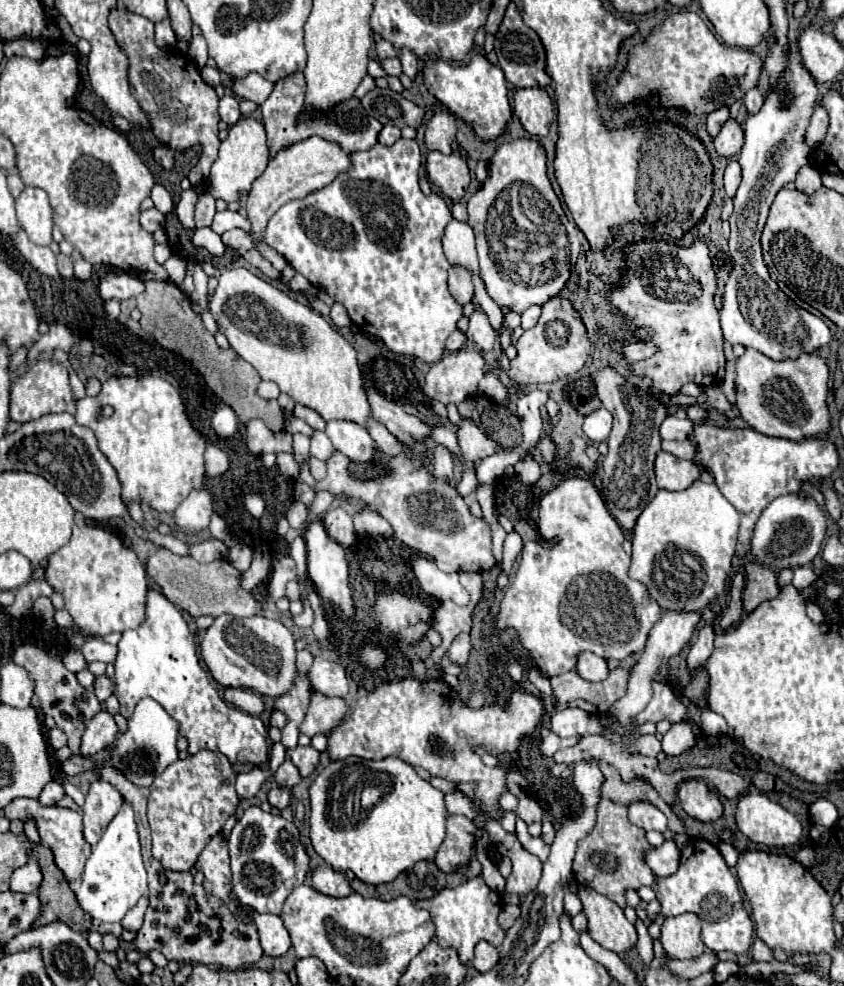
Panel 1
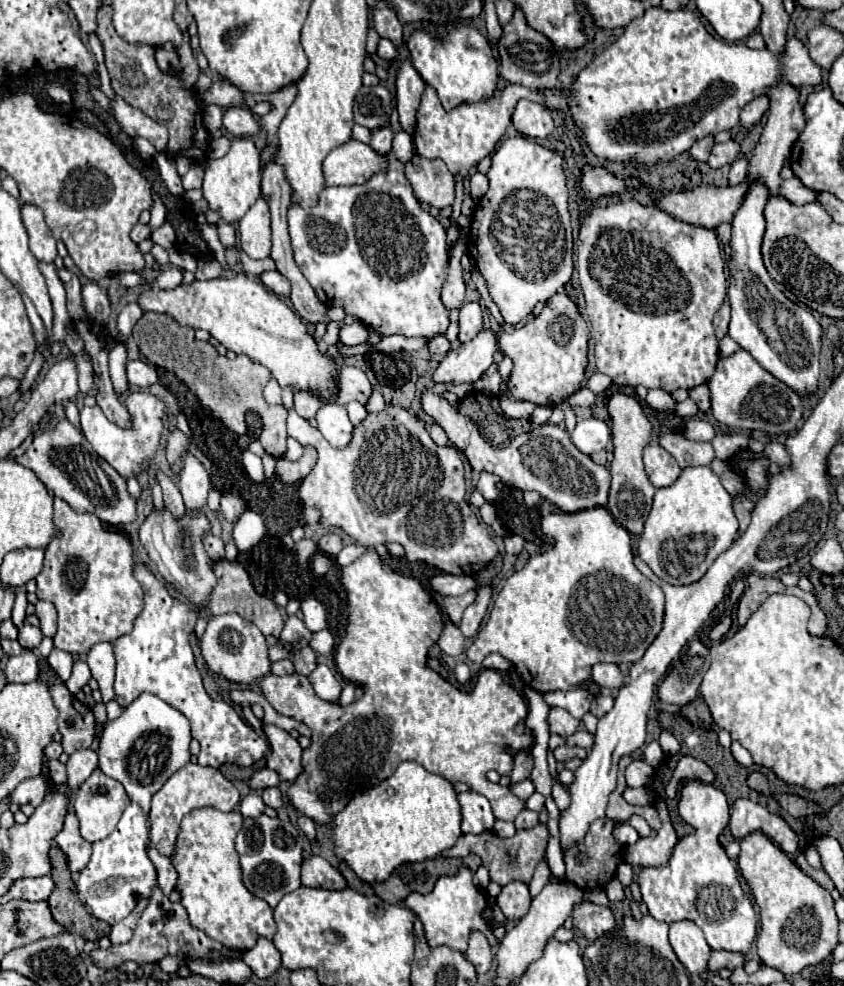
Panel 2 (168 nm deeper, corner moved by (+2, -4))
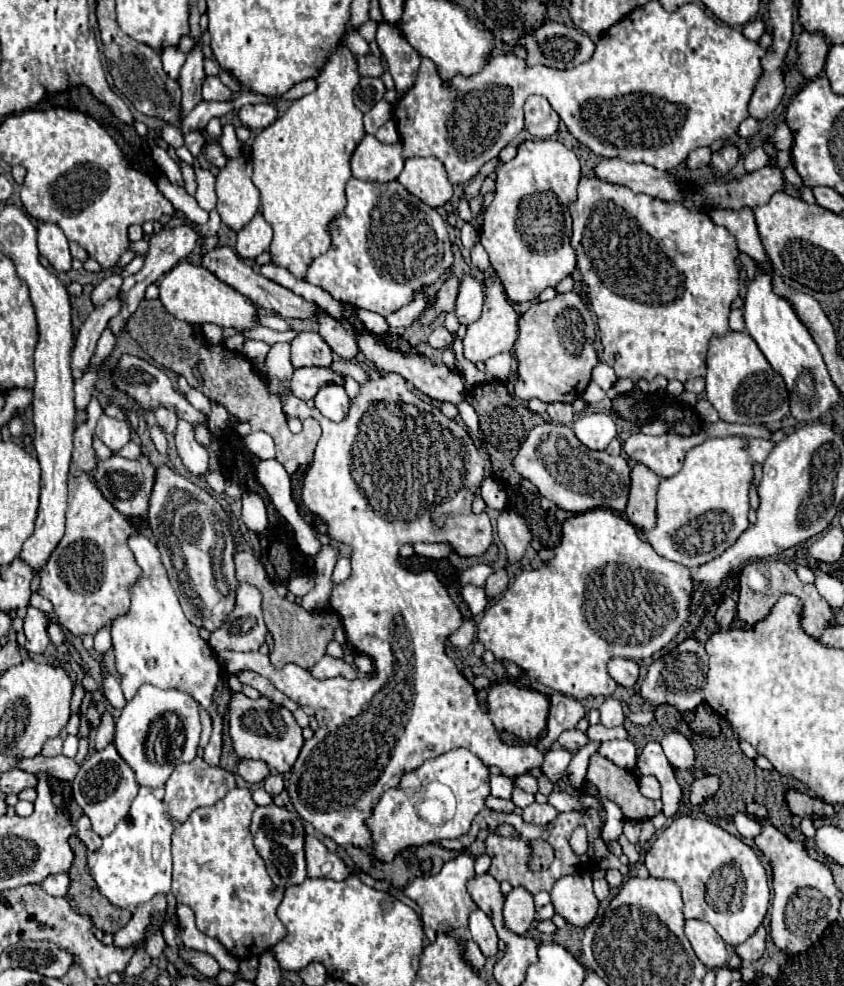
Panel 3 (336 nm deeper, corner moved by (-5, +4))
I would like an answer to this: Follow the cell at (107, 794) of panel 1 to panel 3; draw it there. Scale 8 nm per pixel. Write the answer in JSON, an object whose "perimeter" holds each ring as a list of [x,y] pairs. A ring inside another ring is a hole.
{"perimeter":[[[109,743],[103,751],[95,751],[85,759],[77,777],[71,783],[71,789],[73,789],[73,799],[91,819],[93,831],[101,837],[107,837],[115,831],[117,823],[127,815],[131,801],[137,797],[139,785],[135,781],[133,769],[119,757],[115,745]]]}

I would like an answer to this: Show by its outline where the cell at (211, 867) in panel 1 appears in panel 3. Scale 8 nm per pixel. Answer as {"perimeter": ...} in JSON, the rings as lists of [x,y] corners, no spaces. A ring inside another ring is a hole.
{"perimeter":[[[247,787],[231,789],[213,807],[199,807],[173,831],[173,895],[193,909],[197,929],[221,941],[239,961],[263,955],[285,937],[277,917],[285,889],[275,889],[249,831],[255,801]]]}

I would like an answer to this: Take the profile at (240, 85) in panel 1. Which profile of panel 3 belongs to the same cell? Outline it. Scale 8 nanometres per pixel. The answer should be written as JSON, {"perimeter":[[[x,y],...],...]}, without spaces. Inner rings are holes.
{"perimeter":[[[207,77],[203,81],[201,93],[205,101],[229,101],[231,99],[231,91],[219,81],[219,77]]]}

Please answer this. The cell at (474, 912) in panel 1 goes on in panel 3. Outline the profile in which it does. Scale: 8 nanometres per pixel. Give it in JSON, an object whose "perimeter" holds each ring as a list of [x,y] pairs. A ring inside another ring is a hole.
{"perimeter":[[[461,853],[457,859],[451,859],[449,863],[443,865],[443,869],[437,875],[429,875],[429,877],[417,877],[415,881],[411,881],[403,893],[415,901],[421,909],[421,921],[423,921],[423,929],[425,929],[425,937],[433,943],[435,935],[439,931],[447,931],[447,929],[457,929],[457,927],[467,927],[467,917],[471,911],[477,909],[477,905],[473,903],[471,895],[467,893],[465,883],[475,875],[473,871],[473,857],[467,853]]]}

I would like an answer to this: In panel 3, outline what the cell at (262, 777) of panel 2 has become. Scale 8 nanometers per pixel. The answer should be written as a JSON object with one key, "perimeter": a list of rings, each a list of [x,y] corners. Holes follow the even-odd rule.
{"perimeter":[[[243,759],[237,765],[237,775],[241,775],[247,783],[259,783],[269,775],[269,767],[265,767],[265,763],[261,761],[251,761],[251,759]]]}

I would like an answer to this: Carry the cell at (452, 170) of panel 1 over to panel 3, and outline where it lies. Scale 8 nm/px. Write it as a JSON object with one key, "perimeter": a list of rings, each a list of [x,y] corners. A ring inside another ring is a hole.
{"perimeter":[[[411,157],[405,161],[405,167],[397,181],[425,205],[437,209],[443,207],[451,195],[453,187],[445,175],[445,167],[439,159],[433,157]]]}

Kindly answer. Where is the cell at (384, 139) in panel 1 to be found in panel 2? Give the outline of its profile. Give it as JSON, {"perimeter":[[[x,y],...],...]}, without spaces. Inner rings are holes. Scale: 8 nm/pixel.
{"perimeter":[[[382,127],[378,131],[372,131],[372,139],[370,139],[370,147],[380,153],[386,155],[392,149],[392,139],[394,139],[394,131],[390,127]]]}

